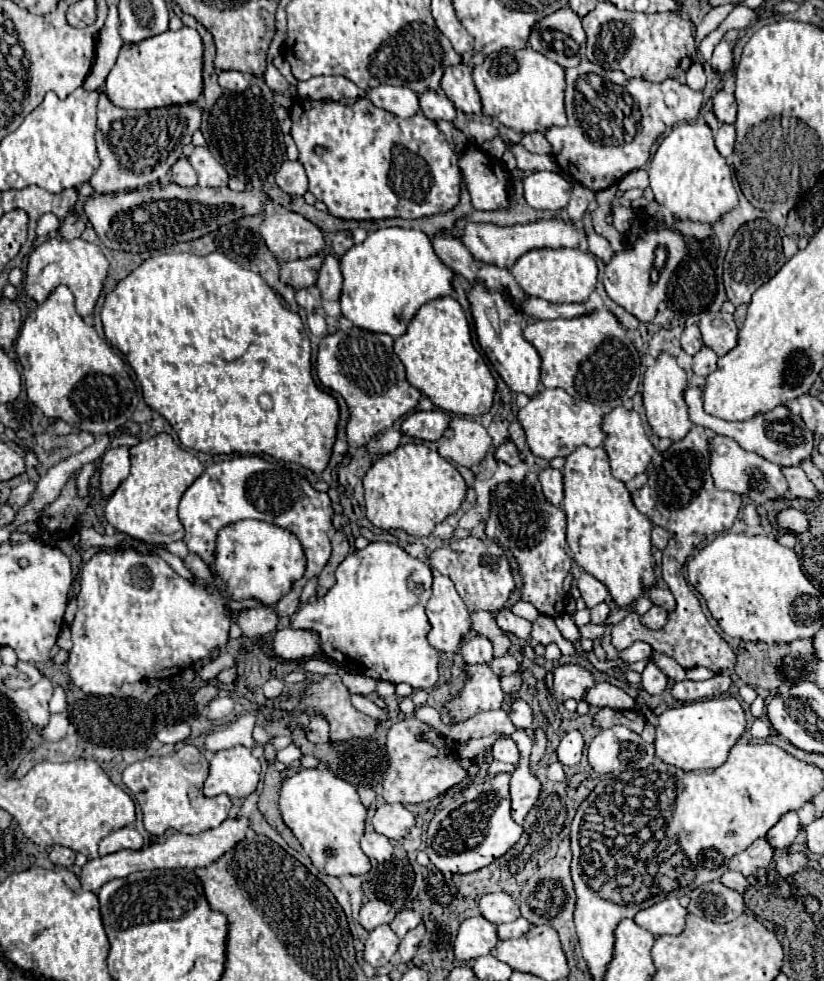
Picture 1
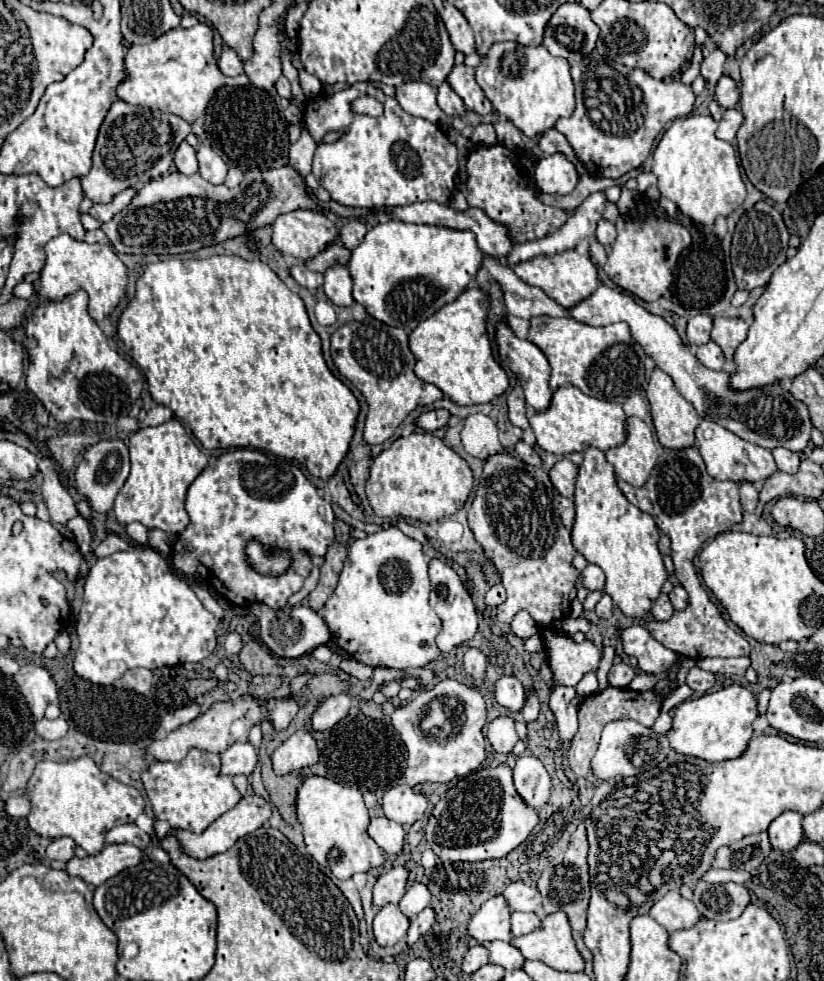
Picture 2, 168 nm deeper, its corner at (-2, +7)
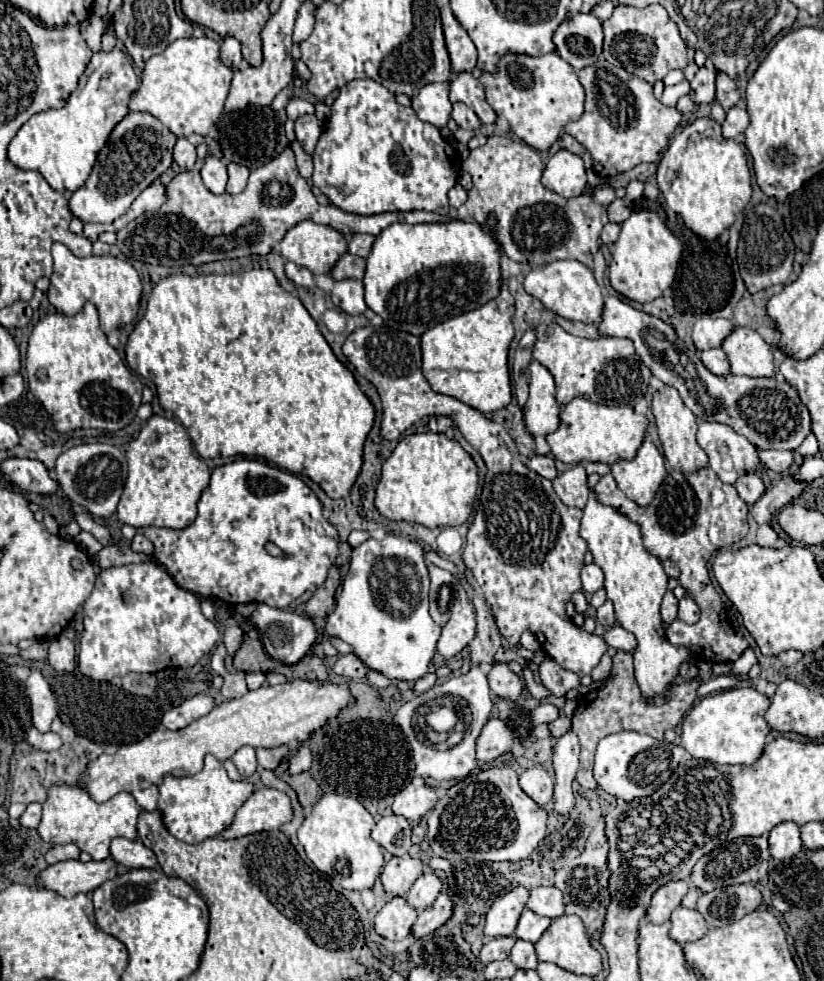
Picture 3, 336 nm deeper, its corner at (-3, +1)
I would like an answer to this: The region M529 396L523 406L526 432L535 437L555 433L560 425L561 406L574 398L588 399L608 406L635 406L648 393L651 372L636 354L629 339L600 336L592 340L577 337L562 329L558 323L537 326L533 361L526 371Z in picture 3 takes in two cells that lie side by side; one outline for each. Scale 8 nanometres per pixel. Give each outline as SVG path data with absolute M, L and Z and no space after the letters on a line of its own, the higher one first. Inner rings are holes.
M542 323L537 326L533 360L544 365L556 386L556 401L567 405L574 398L588 399L593 403L608 406L635 406L648 393L651 372L636 354L629 339L600 336L592 340L577 337L562 329L558 323Z
M533 360L526 371L529 396L523 406L526 432L535 437L555 433L560 425L561 406L556 401L556 386L550 371Z

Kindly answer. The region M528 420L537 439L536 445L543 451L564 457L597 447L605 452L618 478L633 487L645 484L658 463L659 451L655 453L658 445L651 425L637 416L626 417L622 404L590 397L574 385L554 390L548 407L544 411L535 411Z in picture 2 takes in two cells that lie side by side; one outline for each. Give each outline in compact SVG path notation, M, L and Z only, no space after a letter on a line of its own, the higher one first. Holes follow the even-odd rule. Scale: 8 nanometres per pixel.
M574 385L554 390L548 407L544 411L535 411L528 420L537 439L536 445L556 457L585 452L589 447L607 452L624 443L626 438L626 415L622 404L590 397Z
M637 416L626 417L625 441L605 452L618 478L641 487L658 463L659 451L653 427Z

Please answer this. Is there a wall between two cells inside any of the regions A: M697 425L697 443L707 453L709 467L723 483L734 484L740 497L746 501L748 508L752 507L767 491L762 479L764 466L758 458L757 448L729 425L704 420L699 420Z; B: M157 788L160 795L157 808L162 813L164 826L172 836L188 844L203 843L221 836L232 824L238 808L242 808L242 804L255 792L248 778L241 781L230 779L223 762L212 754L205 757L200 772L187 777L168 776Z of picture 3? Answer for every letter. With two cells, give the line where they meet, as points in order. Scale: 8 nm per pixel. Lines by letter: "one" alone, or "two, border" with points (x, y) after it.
A: two, border (761, 471), (759, 469), (746, 471), (732, 483)
B: one

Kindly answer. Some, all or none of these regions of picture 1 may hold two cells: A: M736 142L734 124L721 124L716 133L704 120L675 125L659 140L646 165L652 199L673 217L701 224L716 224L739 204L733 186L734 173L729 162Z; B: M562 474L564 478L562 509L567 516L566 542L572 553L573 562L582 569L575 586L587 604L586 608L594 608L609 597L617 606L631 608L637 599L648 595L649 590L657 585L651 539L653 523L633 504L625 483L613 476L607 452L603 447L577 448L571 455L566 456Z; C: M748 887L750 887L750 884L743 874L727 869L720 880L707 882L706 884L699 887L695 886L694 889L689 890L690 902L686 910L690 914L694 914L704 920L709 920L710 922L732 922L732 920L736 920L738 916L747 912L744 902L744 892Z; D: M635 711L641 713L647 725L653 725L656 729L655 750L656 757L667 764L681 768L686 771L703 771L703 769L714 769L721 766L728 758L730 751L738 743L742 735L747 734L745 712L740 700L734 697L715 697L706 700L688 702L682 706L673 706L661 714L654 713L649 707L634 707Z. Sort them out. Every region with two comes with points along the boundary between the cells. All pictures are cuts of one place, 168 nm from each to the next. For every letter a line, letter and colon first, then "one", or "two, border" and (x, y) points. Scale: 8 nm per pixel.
A: two, border (714, 133), (714, 146), (728, 160)
B: two, border (582, 571), (584, 570), (596, 577), (604, 585), (610, 596)
C: two, border (719, 881), (728, 887), (737, 889), (743, 895)
D: one

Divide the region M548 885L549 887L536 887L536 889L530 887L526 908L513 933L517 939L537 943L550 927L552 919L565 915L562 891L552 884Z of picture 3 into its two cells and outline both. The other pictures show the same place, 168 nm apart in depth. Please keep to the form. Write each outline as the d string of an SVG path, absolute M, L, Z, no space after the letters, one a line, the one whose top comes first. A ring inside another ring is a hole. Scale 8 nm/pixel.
M548 884L549 887L533 886L529 890L526 908L534 911L538 916L550 917L551 919L565 915L565 901L562 891L558 887Z
M524 908L524 912L521 914L518 926L513 934L517 939L537 943L546 929L550 927L551 921L550 917L538 916L534 911Z

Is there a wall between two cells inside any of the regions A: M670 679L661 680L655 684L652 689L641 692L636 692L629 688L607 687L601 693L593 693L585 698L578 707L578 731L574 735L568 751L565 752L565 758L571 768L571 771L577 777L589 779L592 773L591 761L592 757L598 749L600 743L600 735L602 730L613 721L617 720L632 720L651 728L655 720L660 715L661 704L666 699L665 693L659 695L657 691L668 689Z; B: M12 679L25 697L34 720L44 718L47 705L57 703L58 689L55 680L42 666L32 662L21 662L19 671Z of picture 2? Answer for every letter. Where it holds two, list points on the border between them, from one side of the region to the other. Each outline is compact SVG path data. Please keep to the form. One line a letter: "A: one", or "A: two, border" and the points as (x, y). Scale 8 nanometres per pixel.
A: one
B: one

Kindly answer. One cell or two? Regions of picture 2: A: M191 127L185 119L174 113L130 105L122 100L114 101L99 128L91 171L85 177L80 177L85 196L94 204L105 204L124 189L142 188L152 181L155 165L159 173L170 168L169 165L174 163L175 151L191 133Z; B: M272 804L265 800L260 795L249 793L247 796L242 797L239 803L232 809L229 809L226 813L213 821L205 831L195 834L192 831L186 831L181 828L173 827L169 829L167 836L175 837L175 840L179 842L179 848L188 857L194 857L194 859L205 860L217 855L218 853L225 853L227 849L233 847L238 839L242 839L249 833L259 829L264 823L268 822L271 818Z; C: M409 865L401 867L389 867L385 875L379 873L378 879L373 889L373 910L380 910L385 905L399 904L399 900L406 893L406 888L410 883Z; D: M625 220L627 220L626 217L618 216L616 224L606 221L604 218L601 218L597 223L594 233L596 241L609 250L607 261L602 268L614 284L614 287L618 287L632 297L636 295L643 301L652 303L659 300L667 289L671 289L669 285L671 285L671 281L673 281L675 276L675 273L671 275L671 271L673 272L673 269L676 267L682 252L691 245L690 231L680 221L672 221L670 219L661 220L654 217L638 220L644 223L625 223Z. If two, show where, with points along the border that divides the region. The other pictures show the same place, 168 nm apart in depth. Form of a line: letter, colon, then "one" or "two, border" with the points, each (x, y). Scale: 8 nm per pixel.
A: one
B: one
C: one
D: two, border (616, 224), (616, 239), (608, 249)

